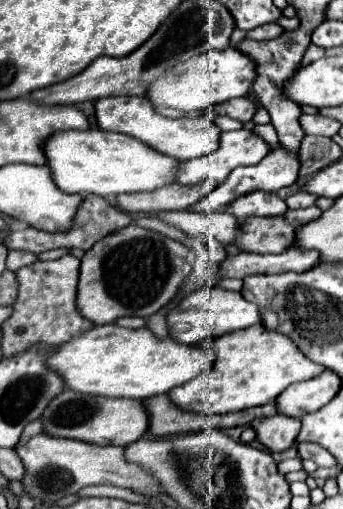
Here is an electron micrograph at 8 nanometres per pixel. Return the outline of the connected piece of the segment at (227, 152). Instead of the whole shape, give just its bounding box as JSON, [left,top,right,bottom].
[177,130,271,184]

